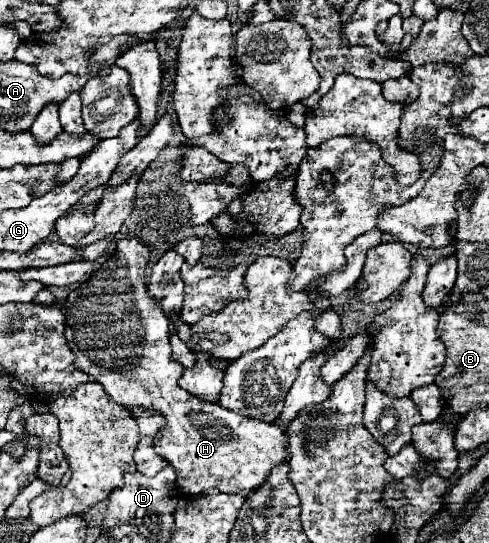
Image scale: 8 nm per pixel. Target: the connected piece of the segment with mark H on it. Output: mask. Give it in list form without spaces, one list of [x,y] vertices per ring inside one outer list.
[[[120,238],[116,242],[116,250],[118,252],[114,252],[108,262],[102,264],[106,266],[102,268],[106,272],[96,272],[90,280],[72,290],[64,302],[64,336],[70,344],[72,354],[76,356],[76,366],[88,376],[92,376],[96,382],[100,382],[112,402],[128,410],[154,410],[164,418],[166,428],[160,436],[156,436],[154,450],[162,458],[166,458],[168,464],[176,470],[176,486],[182,492],[204,492],[210,488],[218,488],[222,492],[236,492],[248,496],[266,480],[266,474],[274,468],[274,464],[288,460],[288,438],[284,430],[280,430],[276,424],[250,420],[238,410],[228,410],[218,402],[208,402],[178,386],[184,368],[176,360],[172,360],[170,324],[158,300],[148,294],[146,286],[146,264],[150,258],[150,250],[136,238]]]

